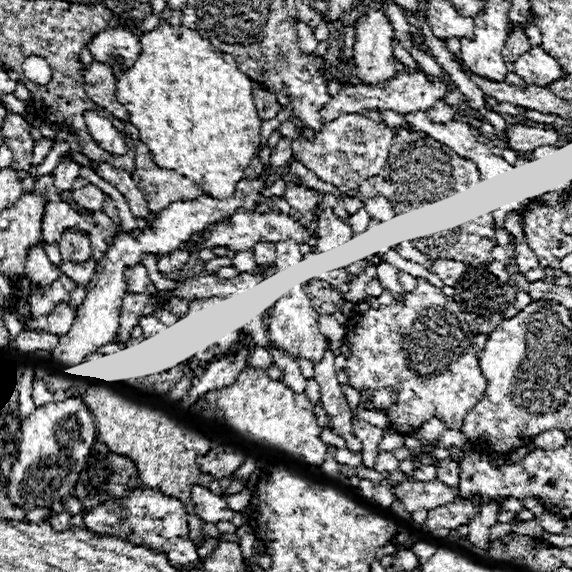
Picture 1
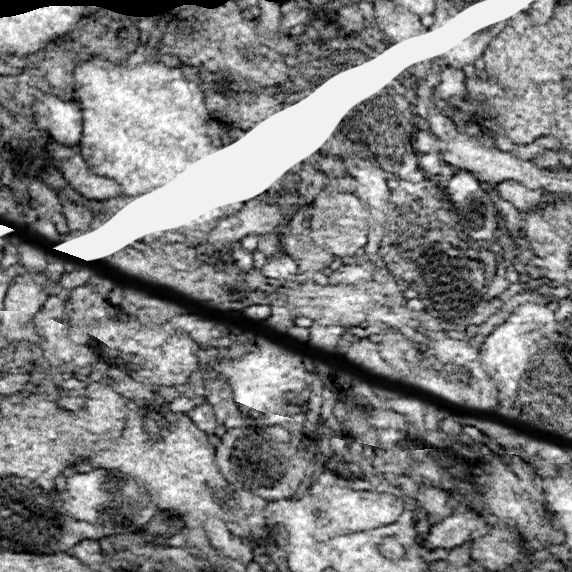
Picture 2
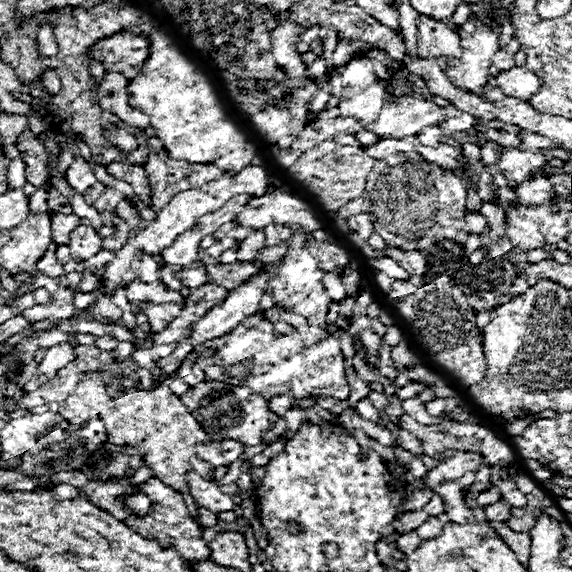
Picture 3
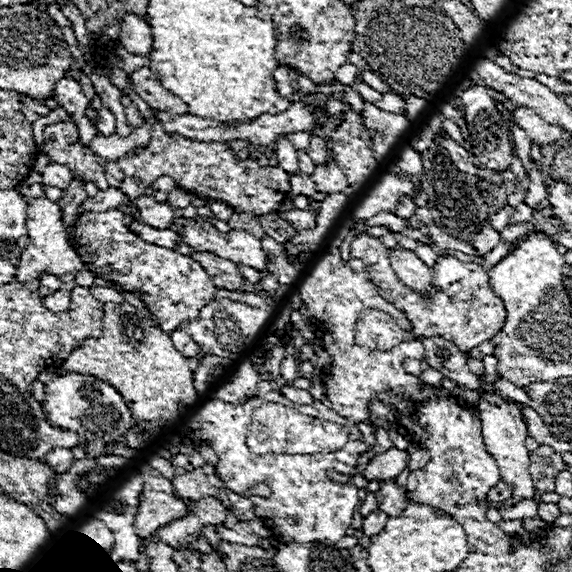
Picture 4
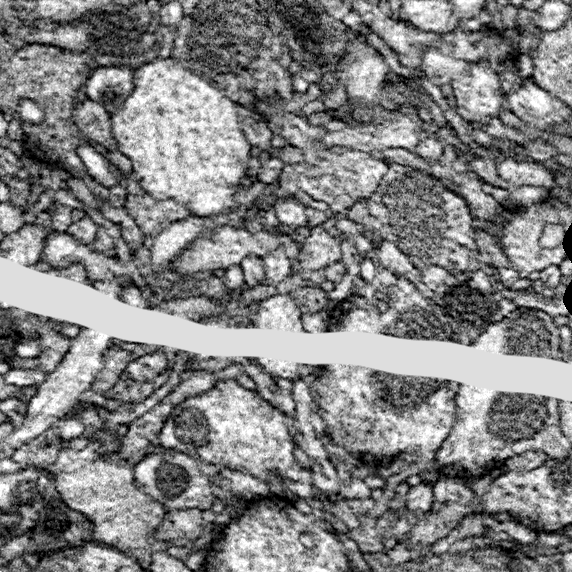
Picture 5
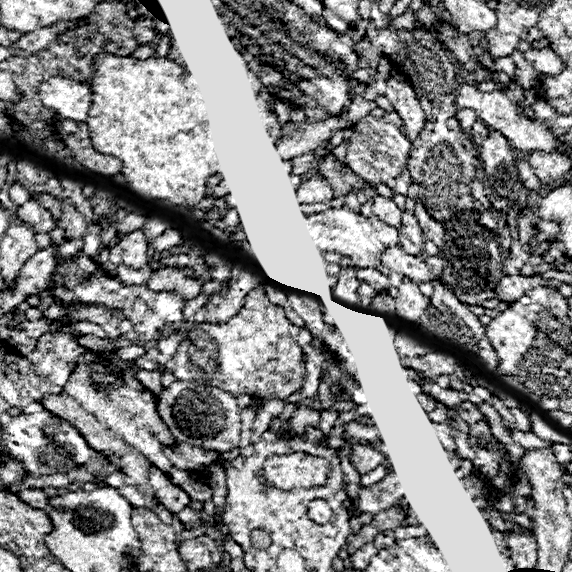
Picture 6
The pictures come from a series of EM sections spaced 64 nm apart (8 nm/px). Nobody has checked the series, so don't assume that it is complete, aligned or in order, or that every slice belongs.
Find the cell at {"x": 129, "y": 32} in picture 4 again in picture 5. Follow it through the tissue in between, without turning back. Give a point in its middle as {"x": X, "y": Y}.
{"x": 112, "y": 85}

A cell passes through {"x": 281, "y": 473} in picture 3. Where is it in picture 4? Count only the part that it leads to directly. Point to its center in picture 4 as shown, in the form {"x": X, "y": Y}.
{"x": 307, "y": 506}

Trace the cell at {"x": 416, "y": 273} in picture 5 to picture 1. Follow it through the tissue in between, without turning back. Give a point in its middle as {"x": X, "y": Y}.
{"x": 406, "y": 250}

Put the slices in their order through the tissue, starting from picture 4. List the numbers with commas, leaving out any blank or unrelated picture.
4, 2, 6, 3, 1, 5

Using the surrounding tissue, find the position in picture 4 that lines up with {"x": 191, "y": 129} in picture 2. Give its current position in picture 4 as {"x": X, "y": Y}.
{"x": 261, "y": 70}

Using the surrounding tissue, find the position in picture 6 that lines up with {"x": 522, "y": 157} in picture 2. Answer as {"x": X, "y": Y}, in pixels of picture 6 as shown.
{"x": 558, "y": 129}

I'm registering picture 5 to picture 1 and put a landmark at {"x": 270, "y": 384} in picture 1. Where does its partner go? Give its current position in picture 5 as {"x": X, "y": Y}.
{"x": 248, "y": 394}

